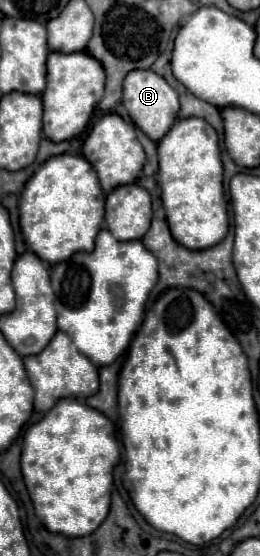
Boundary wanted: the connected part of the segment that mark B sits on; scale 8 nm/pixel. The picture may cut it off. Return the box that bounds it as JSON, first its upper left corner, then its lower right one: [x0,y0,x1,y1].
[122,69,178,143]

